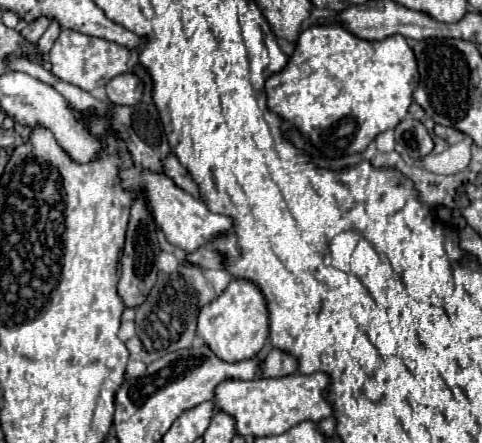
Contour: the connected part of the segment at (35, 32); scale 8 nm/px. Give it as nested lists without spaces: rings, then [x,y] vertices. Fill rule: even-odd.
[[[38,16],[34,22],[30,22],[22,34],[26,34],[26,38],[30,38],[30,42],[38,42],[38,38],[44,34],[46,26],[50,24],[50,18],[48,16]]]

